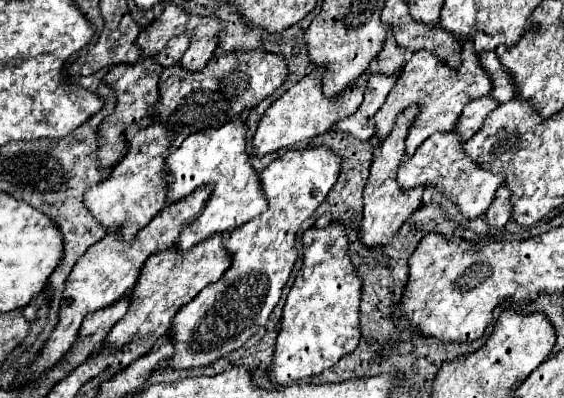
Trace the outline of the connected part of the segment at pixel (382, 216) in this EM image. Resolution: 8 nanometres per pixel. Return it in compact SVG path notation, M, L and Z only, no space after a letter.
M410 105L396 117L392 133L382 141L382 147L380 147L376 159L372 161L370 179L368 179L366 189L364 189L364 219L362 219L362 225L360 225L360 239L362 239L362 243L366 243L370 247L372 245L382 245L386 241L392 241L394 231L398 231L400 225L422 205L424 187L414 187L414 189L404 191L396 181L400 161L402 161L402 157L406 153L404 151L406 149L404 141L406 141L406 135L410 131L418 111L420 111L418 105Z

